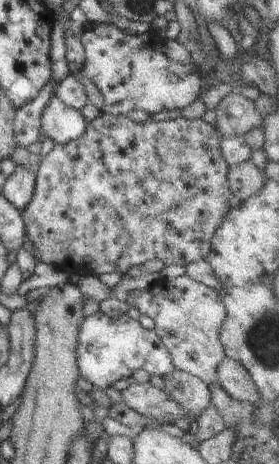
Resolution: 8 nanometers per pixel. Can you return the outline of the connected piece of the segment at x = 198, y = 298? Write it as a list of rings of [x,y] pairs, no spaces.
[[[185,274],[172,279],[166,277],[158,279],[148,289],[130,291],[126,302],[128,305],[134,305],[140,313],[148,315],[154,321],[155,328],[153,330],[164,343],[166,351],[170,353],[170,359],[172,359],[175,369],[198,377],[206,385],[218,385],[216,369],[222,363],[222,359],[226,357],[224,347],[220,343],[220,327],[226,319],[226,307],[220,301],[216,291],[190,279],[190,276]]]

